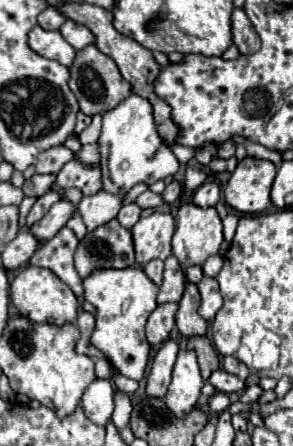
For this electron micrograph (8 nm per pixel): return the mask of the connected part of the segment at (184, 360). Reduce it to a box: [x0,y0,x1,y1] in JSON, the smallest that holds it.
[164,350,204,418]

